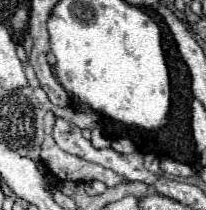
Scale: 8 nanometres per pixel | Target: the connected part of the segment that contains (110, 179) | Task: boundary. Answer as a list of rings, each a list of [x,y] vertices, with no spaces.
[[[46,113],[44,119],[46,125],[46,139],[42,143],[42,153],[40,159],[46,165],[46,169],[50,173],[54,173],[60,181],[92,181],[92,179],[100,179],[104,185],[108,187],[116,187],[120,183],[124,183],[124,177],[102,167],[96,163],[86,163],[86,159],[70,155],[66,151],[62,151],[54,139],[52,139],[52,127],[54,127],[54,113]]]

